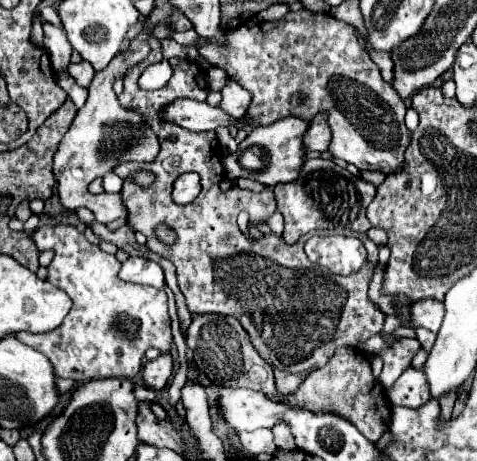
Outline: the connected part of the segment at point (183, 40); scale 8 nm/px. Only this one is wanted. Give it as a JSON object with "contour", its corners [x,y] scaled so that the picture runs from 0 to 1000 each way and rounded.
{"contour":[[[398,63],[386,69],[363,67],[356,80],[358,85],[369,87],[369,91],[373,91],[377,98],[392,102],[413,102],[413,91],[417,85],[415,74],[407,63]]]}

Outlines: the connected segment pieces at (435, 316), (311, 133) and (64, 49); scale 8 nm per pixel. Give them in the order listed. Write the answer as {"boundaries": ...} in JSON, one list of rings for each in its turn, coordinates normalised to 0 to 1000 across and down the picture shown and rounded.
{"boundaries":[[[[883,653],[862,662],[862,705],[866,709],[891,709],[908,722],[920,718],[925,692],[929,692],[929,657],[920,653]]],[[[669,245],[652,258],[652,271],[648,271],[648,284],[639,289],[639,319],[644,328],[686,328],[694,310],[694,280],[690,280],[690,267],[686,267],[686,249],[681,245]]],[[[90,50],[94,67],[94,111],[103,115],[107,141],[115,154],[140,154],[140,137],[149,124],[149,102],[145,89],[136,85],[136,67],[111,50]]]]}

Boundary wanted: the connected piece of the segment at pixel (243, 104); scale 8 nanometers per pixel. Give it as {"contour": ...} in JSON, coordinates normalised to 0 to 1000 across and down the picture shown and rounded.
{"contour":[[[476,176],[476,184],[468,189],[468,219],[463,219],[463,232],[488,249],[493,258],[505,258],[518,236],[522,236],[522,223],[526,223],[526,202],[518,193],[509,193],[501,180],[493,176]]]}

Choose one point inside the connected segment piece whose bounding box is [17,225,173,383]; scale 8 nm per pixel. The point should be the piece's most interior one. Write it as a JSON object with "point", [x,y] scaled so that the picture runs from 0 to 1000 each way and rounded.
{"point":[233,703]}

